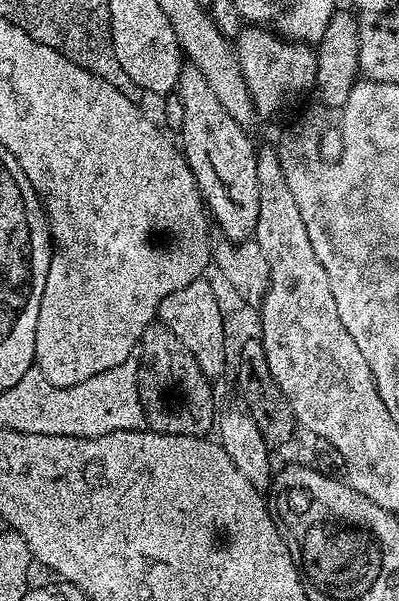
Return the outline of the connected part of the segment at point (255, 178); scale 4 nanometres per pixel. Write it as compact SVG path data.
M190 63L182 67L177 78L175 94L183 102L183 126L179 129L179 147L193 171L208 215L221 227L226 240L240 242L256 233L259 222L259 174L257 148L249 141L250 133L223 110L210 84Z

